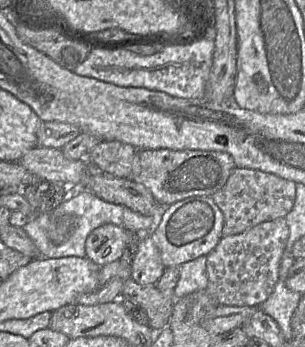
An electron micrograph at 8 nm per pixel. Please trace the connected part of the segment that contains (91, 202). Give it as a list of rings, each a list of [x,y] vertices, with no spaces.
[[[86,189],[74,190],[70,193],[65,201],[58,207],[58,211],[72,215],[76,220],[76,227],[72,235],[67,241],[60,245],[54,245],[46,237],[42,227],[36,220],[29,220],[28,223],[23,227],[24,231],[34,242],[39,257],[43,258],[63,258],[63,257],[86,257],[85,243],[87,237],[96,228],[103,224],[111,223],[114,225],[122,226],[127,231],[131,231],[140,237],[143,233],[150,233],[156,224],[156,219],[153,216],[143,215],[141,213],[135,212],[128,207],[122,206],[120,204],[114,204],[107,202]]]

